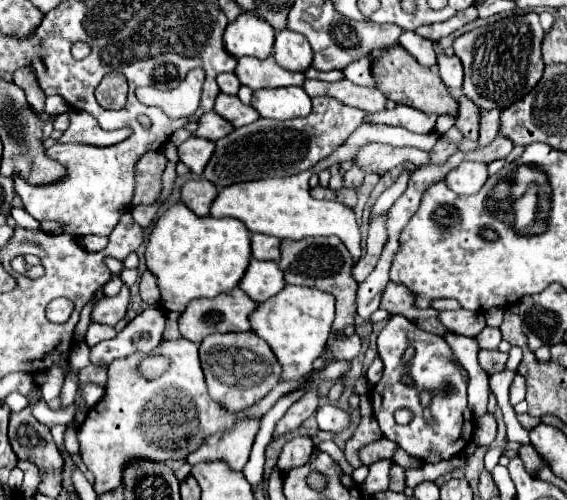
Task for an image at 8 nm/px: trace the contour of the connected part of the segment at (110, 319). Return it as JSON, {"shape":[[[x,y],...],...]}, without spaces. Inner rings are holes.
{"shape":[[[122,286],[122,290],[112,296],[112,298],[102,298],[98,304],[94,304],[92,308],[92,322],[98,324],[108,324],[108,326],[116,326],[116,322],[124,316],[126,306],[128,306],[130,294],[128,294],[128,286]]]}

